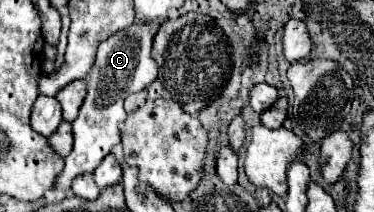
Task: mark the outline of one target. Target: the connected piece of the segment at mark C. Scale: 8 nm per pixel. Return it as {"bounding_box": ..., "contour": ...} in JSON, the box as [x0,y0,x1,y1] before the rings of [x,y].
{"bounding_box":[55,21,157,189],"contour":[[[141,21],[133,23],[127,29],[121,29],[119,33],[113,33],[107,41],[99,45],[95,63],[87,77],[87,97],[79,107],[77,119],[73,121],[73,151],[65,157],[65,169],[59,175],[55,189],[67,189],[79,173],[95,171],[101,159],[111,153],[111,149],[119,143],[119,125],[127,117],[123,109],[125,97],[145,91],[157,75],[157,65],[151,57],[155,31],[157,29],[153,29],[153,23]]]}

